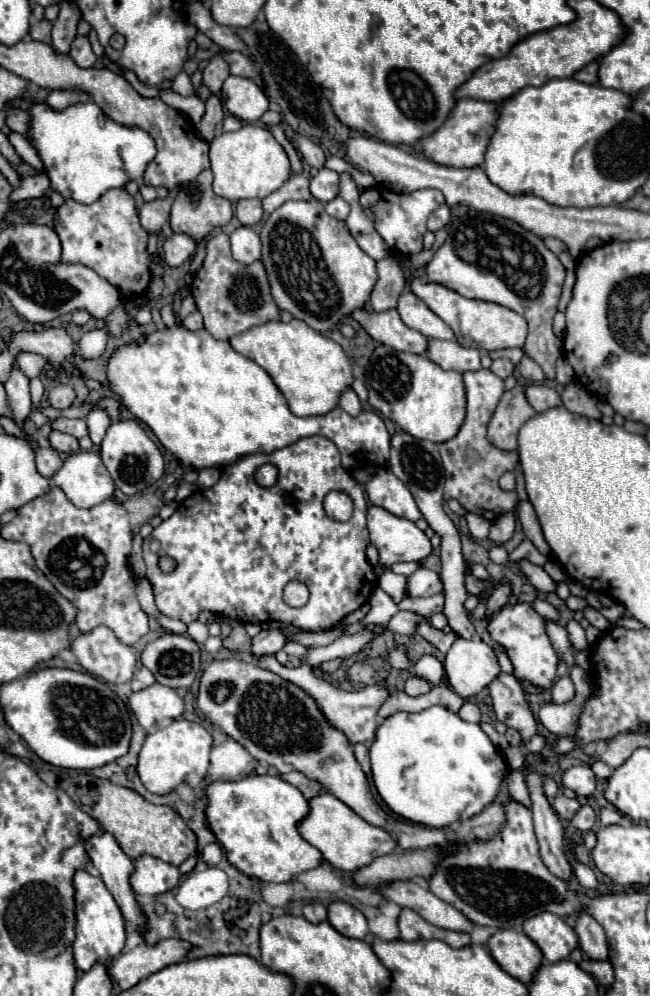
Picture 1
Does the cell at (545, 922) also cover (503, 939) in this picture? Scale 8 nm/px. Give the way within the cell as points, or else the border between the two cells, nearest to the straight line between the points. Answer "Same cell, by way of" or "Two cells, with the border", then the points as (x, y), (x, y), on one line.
Two cells, with the border (522, 931), (529, 938), (531, 938), (531, 940), (533, 940), (533, 942), (535, 942), (537, 946), (539, 946), (541, 952), (543, 953), (544, 961)

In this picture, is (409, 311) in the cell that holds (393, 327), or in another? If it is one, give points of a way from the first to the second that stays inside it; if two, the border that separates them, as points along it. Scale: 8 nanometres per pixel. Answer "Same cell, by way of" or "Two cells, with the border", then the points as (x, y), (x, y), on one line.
Two cells, with the border (396, 309), (401, 320), (409, 328), (421, 332), (428, 339)

